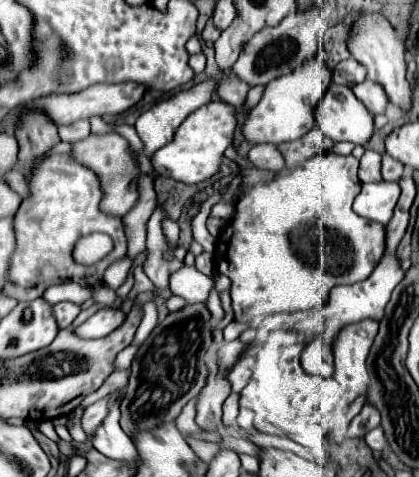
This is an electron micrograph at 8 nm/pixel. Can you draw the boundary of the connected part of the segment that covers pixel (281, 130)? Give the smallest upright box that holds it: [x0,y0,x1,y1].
[243,53,331,143]

